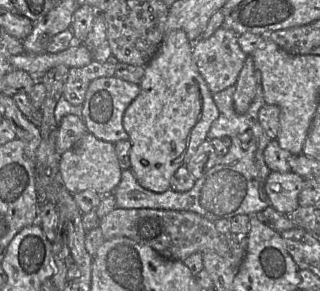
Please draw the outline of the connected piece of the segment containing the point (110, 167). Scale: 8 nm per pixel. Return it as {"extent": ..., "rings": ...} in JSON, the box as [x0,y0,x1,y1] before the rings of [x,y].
{"extent":[60,133,121,196],"rings":[[[86,133],[70,150],[61,155],[60,174],[64,186],[72,194],[92,191],[100,196],[112,194],[121,180],[121,168],[114,144]]]}

